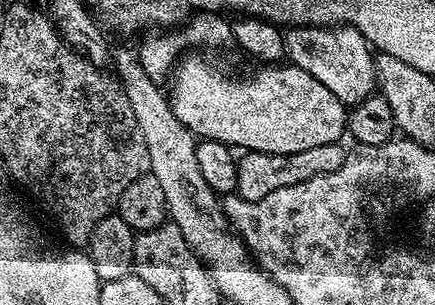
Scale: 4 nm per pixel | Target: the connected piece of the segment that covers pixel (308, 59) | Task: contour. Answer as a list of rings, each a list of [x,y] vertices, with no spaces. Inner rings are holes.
[[[291,32],[286,35],[287,55],[290,65],[299,66],[313,80],[321,80],[337,100],[341,100],[344,106],[354,108],[363,103],[366,98],[372,97],[377,90],[377,58],[373,53],[373,47],[364,34],[347,32],[351,34],[327,34],[331,32]]]

